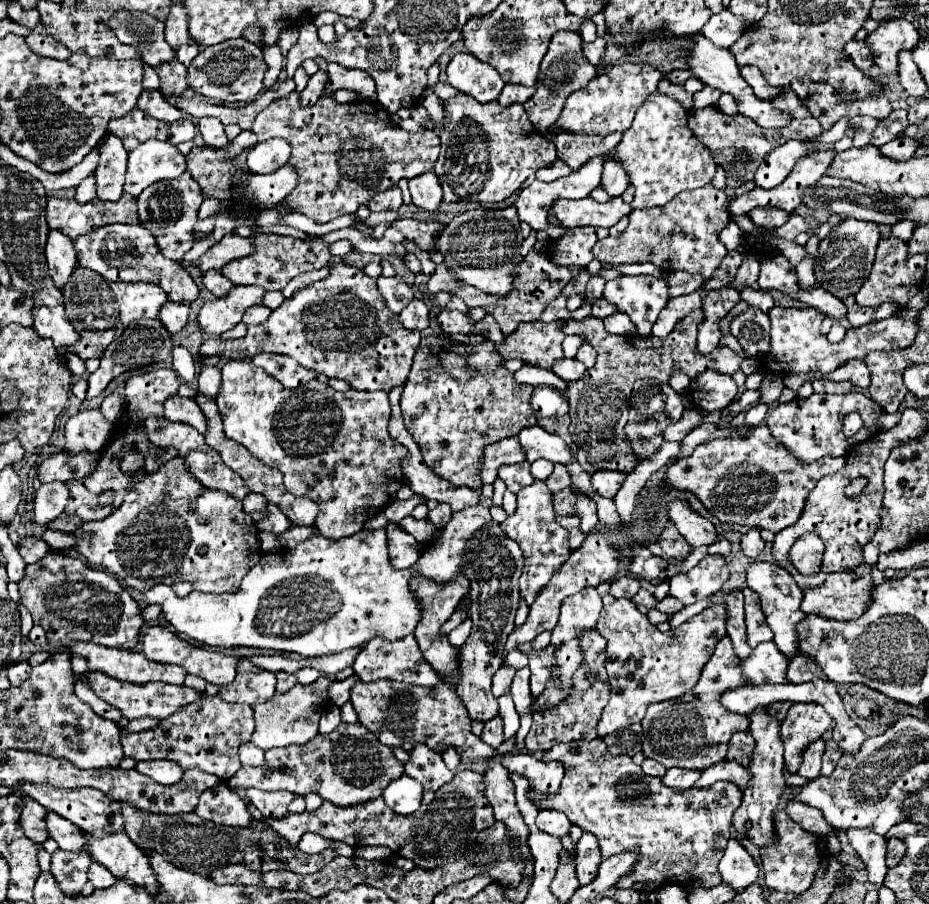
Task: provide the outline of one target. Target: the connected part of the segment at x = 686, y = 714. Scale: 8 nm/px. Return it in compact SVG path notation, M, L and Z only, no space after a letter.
M720 639L714 655L700 675L700 681L692 693L686 693L678 699L678 707L666 703L654 703L648 707L646 717L642 719L642 753L650 759L656 759L664 767L684 769L708 769L714 763L724 761L732 733L749 729L750 719L746 715L726 712L718 701L720 693L746 683L786 683L786 667L786 655L776 649L772 641L760 643L744 663L738 663L734 655L730 657L730 639Z

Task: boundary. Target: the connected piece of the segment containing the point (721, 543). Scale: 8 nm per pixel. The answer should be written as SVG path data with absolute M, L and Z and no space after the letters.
M718 533L718 537L714 539L714 543L708 547L708 553L718 553L718 555L728 555L730 553L730 541L722 535L722 533Z

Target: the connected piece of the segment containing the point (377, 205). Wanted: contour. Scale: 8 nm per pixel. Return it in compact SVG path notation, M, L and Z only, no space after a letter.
M390 187L384 193L378 193L372 197L372 201L368 203L368 207L372 211L382 211L382 209L398 209L402 205L402 193L400 187Z

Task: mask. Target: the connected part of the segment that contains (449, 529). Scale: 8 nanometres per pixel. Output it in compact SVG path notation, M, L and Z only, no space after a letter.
M474 505L474 507L466 507L458 513L452 515L452 521L444 527L442 531L442 539L438 543L434 543L434 547L428 547L422 557L418 559L418 563L412 567L414 571L422 573L424 577L436 581L436 583L446 583L446 581L452 581L456 577L456 573L462 571L462 551L464 551L464 545L466 541L472 537L472 533L480 527L484 527L486 523L490 523L490 511L488 511L488 505Z

